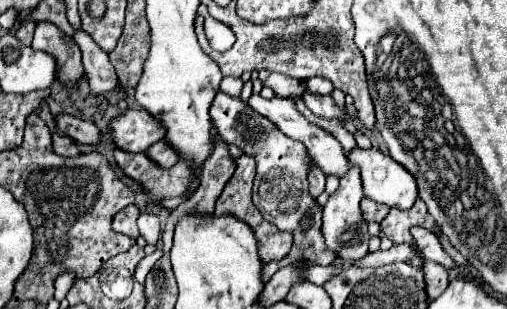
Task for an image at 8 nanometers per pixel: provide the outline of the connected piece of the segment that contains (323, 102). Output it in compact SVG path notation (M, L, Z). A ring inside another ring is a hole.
M304 90L302 92L302 100L306 104L306 108L320 116L320 118L336 118L336 120L346 120L346 112L344 108L338 108L334 106L334 100L330 96L320 96L320 94L314 94L310 90Z

